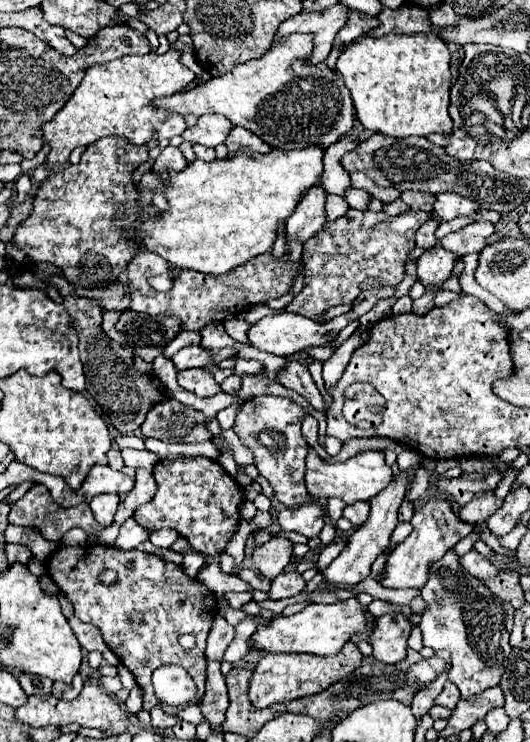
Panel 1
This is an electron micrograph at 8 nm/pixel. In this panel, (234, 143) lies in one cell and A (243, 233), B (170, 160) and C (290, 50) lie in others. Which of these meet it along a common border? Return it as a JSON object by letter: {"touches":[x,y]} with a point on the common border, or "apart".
{"A":{"touches":[251,150]},"B":"apart","C":{"touches":[254,133]}}

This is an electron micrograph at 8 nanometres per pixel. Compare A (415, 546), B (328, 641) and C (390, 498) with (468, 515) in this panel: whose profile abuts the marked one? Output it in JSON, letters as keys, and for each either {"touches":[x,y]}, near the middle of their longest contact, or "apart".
{"A":{"touches":[465,521]},"B":"apart","C":"apart"}

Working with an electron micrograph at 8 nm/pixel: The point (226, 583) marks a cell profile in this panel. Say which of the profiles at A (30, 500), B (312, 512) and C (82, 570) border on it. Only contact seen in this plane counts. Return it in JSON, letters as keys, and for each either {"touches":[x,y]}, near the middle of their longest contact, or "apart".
{"A":"apart","B":"apart","C":{"touches":[206,587]}}

